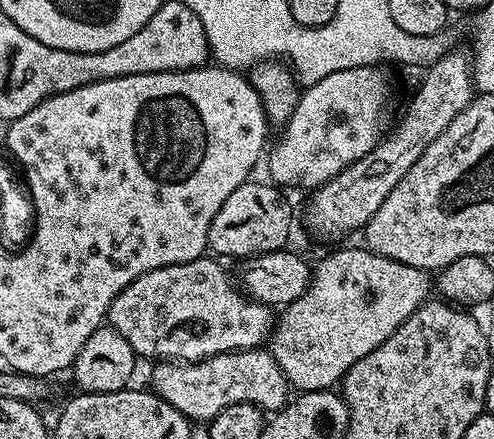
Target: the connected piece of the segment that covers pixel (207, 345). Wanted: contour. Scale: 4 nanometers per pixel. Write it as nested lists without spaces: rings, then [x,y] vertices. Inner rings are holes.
[[[201,257],[142,273],[114,297],[107,326],[122,333],[137,356],[151,361],[197,363],[222,353],[263,348],[272,334],[273,308],[247,298],[220,263]]]

